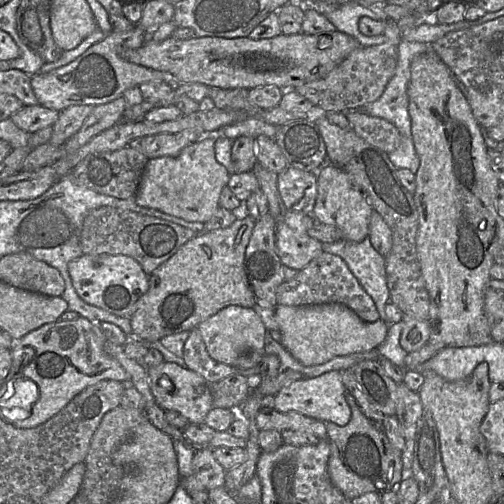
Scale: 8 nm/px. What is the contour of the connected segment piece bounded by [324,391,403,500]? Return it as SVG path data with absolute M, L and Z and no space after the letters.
M347 391L346 400L351 408L351 419L345 426L324 422L330 443L328 473L332 484L348 500L368 492L382 494L397 491L402 481L402 451L395 449L384 432L378 431L361 412L355 398Z

